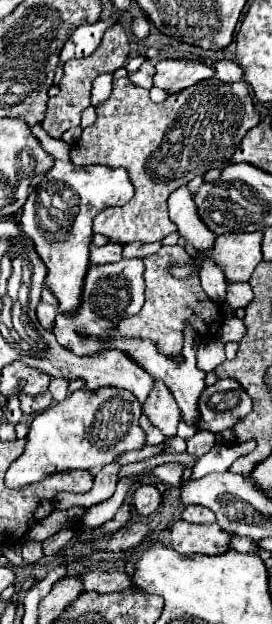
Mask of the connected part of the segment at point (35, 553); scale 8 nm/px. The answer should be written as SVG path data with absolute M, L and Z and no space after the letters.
M27 540L25 544L23 544L23 558L27 560L27 562L33 562L33 560L41 560L41 554L43 554L43 550L41 550L41 542L37 542L37 540Z

